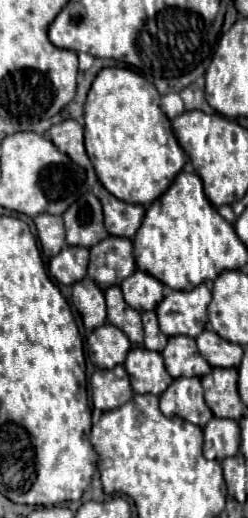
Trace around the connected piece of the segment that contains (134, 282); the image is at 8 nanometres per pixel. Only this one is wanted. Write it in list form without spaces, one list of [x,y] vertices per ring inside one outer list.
[[[135,271],[127,279],[121,281],[121,291],[129,307],[137,311],[149,311],[159,305],[159,299],[163,299],[163,283],[155,277]]]

